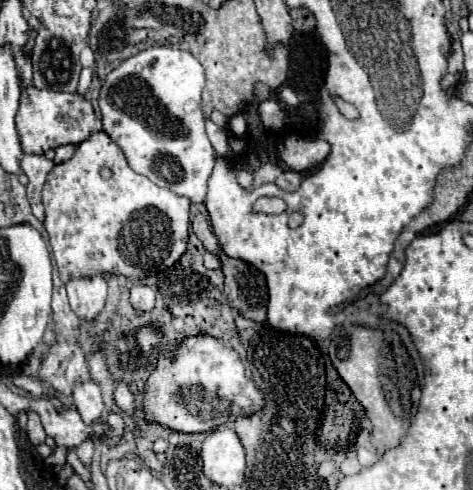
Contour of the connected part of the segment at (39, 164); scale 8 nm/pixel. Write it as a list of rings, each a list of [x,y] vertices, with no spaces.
[[[26,154],[22,158],[20,166],[22,166],[22,172],[30,178],[28,200],[30,200],[30,206],[32,206],[32,214],[40,222],[44,222],[44,206],[42,206],[42,200],[40,200],[40,192],[42,192],[42,186],[46,182],[48,172],[54,168],[54,160],[46,158],[46,156],[38,156],[38,154]]]

